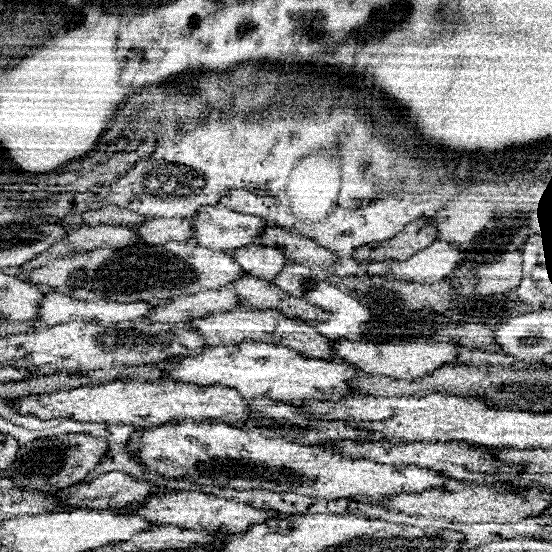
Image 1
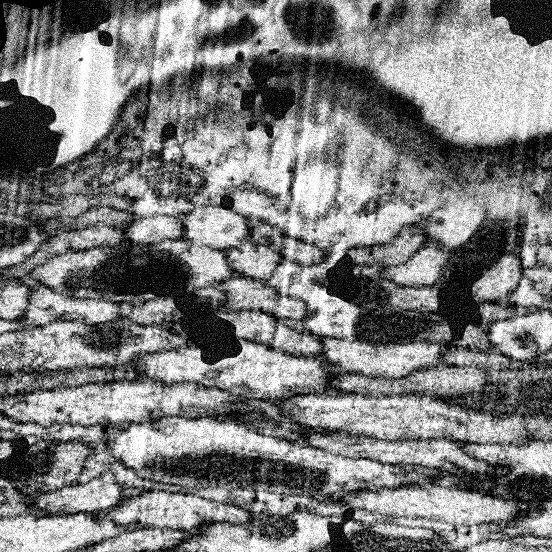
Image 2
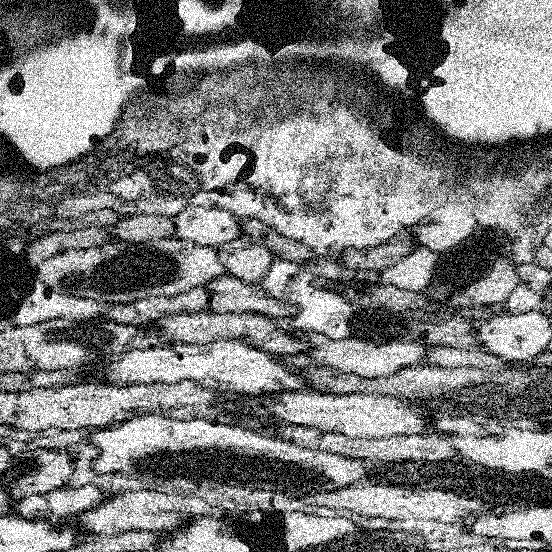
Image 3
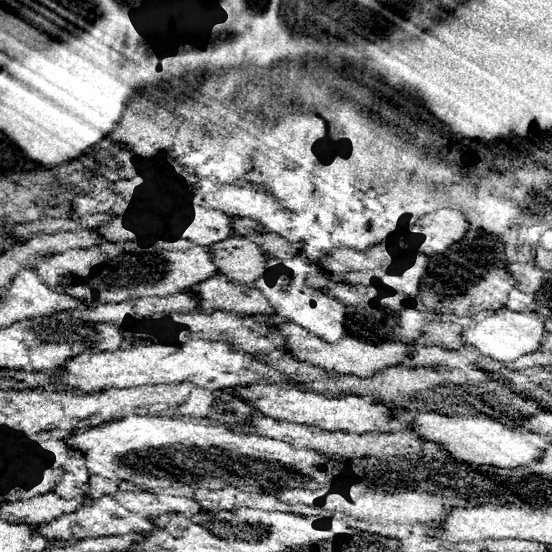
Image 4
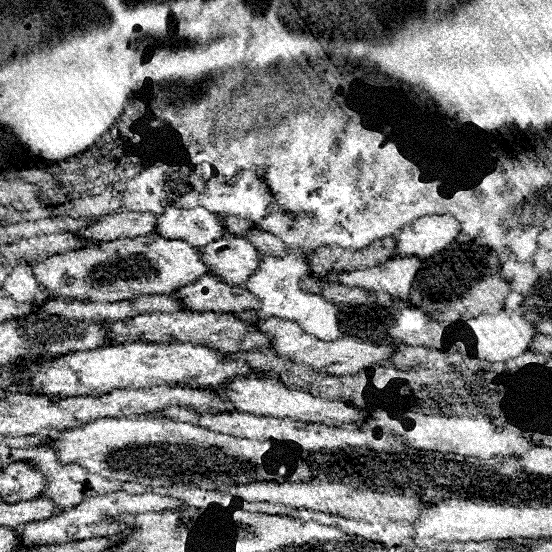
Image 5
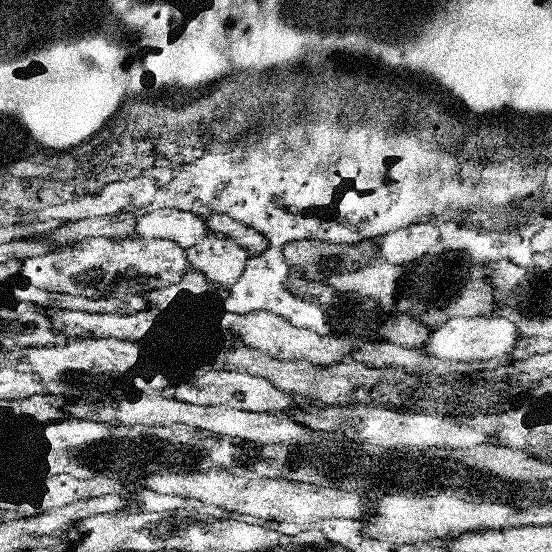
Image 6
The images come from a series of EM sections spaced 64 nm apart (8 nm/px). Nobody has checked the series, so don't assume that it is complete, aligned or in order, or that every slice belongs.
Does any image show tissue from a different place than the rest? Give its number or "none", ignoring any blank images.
none

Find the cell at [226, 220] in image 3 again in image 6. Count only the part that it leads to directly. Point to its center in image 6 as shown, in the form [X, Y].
[185, 228]

